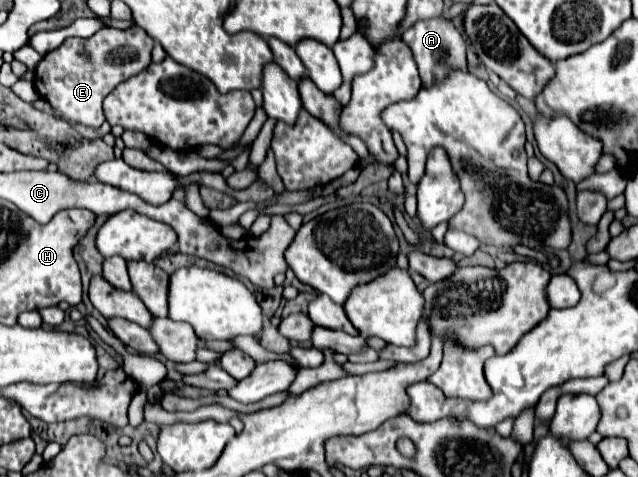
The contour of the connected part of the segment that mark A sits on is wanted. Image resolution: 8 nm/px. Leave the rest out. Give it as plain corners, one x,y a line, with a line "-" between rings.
443,16
429,18
429,20
417,20
411,28
405,30
405,44
411,48
423,86
433,84
441,76
447,74
447,68
467,68
467,46
461,38
461,32
455,28
455,24

